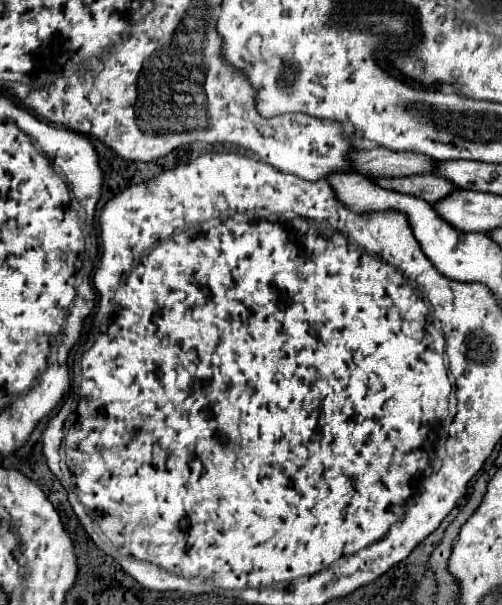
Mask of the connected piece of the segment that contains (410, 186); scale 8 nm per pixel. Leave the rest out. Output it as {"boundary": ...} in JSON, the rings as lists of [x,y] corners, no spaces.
{"boundary":[[[432,174],[404,176],[404,178],[376,178],[372,182],[376,186],[380,186],[380,188],[402,192],[402,194],[410,194],[410,196],[422,198],[422,200],[426,200],[430,204],[434,204],[440,198],[448,196],[450,190],[452,192],[456,190],[456,186],[452,186],[448,180],[442,180],[440,176],[432,176]]]}

